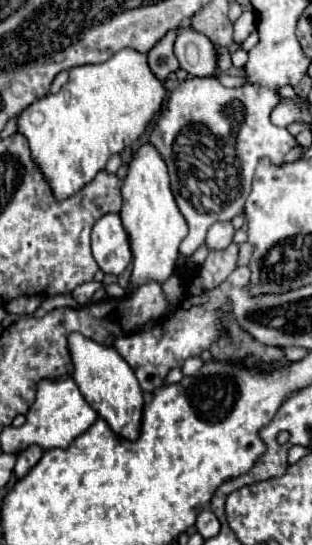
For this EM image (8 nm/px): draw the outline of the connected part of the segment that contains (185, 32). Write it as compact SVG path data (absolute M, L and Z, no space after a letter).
M191 26L179 30L175 40L175 56L179 66L197 78L207 78L217 72L217 46Z

